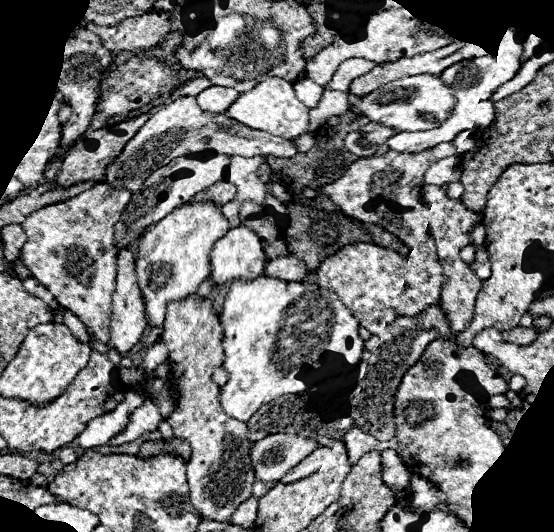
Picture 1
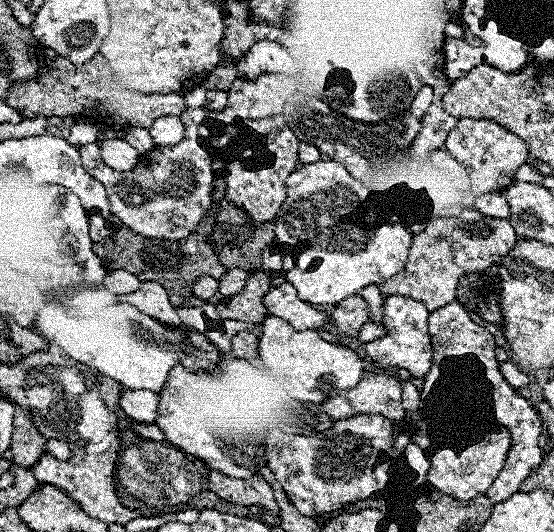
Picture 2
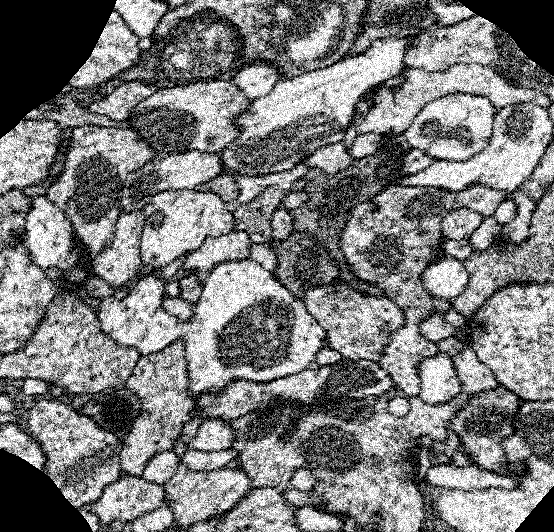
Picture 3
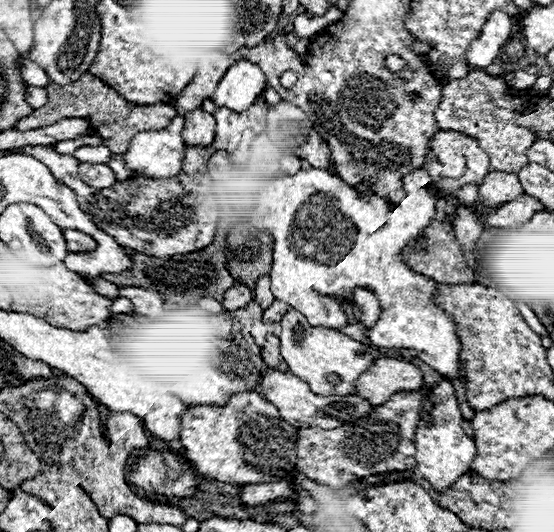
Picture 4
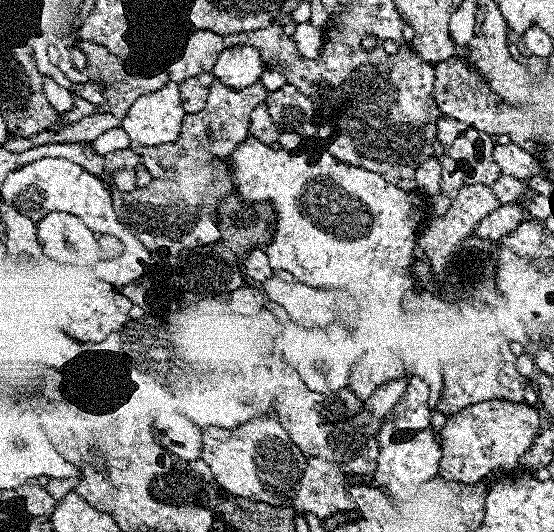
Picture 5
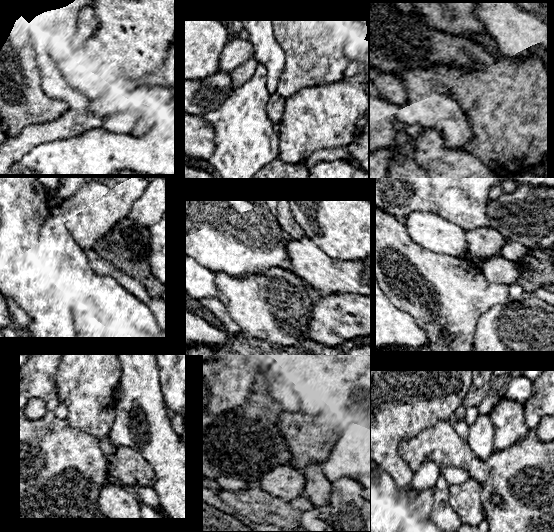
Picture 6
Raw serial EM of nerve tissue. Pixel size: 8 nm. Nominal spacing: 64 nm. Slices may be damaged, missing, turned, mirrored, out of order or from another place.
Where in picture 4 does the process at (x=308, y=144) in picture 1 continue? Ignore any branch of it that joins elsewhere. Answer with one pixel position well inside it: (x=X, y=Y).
(x=106, y=288)

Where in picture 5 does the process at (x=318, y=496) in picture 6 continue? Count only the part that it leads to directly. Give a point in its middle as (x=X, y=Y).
(x=258, y=266)

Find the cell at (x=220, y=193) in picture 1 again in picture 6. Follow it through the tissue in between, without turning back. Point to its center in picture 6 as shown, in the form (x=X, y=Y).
(x=284, y=213)

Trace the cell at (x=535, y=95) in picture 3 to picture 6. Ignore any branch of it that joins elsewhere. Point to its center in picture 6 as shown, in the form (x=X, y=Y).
(x=446, y=293)

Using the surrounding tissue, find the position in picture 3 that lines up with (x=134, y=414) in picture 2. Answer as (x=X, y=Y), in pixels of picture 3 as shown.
(x=261, y=71)

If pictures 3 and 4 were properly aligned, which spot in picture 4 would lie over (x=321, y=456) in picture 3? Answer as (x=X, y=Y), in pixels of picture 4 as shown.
(x=378, y=97)

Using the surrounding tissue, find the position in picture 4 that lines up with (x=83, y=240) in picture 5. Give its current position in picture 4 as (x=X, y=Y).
(x=50, y=233)

